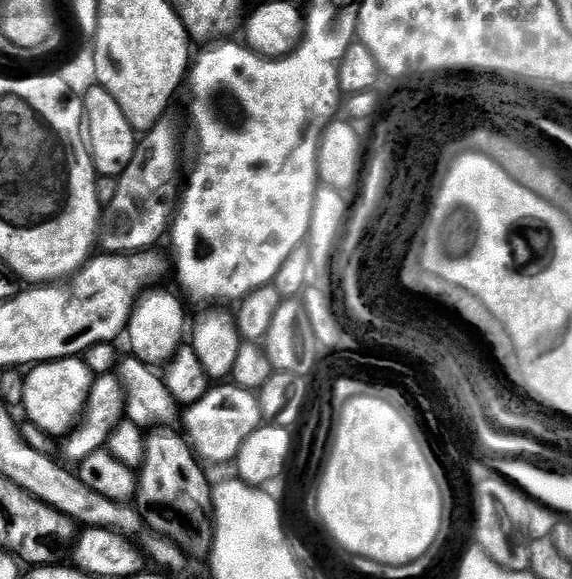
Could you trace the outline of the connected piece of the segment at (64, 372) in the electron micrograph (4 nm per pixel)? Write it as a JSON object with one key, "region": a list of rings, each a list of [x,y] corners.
{"region":[[[84,358],[55,359],[51,363],[36,364],[25,379],[25,411],[28,422],[52,437],[68,436],[77,426],[89,400],[89,388],[93,386],[94,376]]]}

